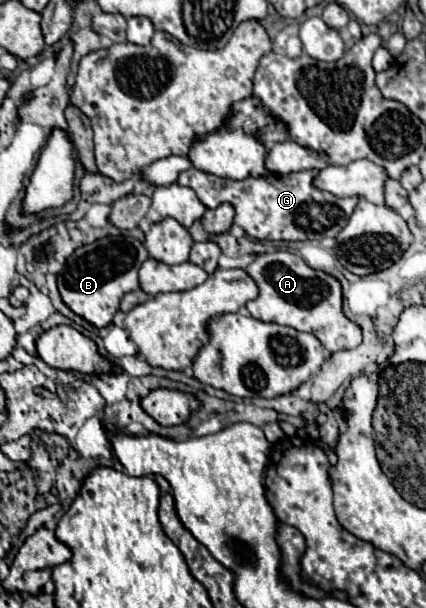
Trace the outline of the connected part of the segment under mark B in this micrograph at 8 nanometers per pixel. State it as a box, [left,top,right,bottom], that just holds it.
[58,235,148,327]

